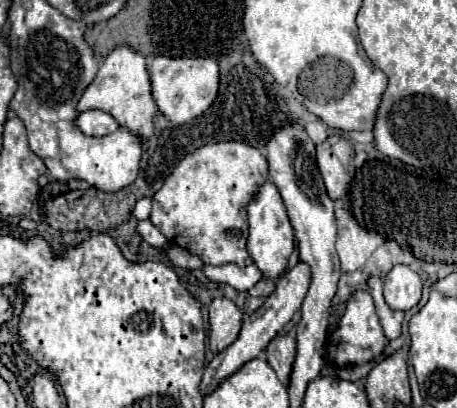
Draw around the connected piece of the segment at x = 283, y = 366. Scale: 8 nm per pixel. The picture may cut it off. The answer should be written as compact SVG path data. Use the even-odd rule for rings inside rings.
M288 335L274 337L266 347L266 351L268 351L268 363L276 371L278 379L284 385L290 385L290 375L296 359L296 341Z

